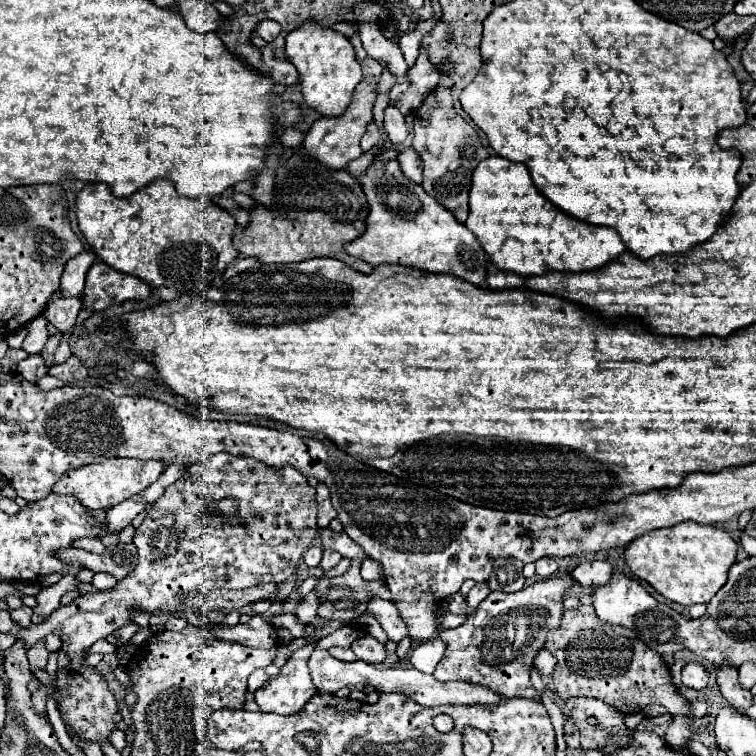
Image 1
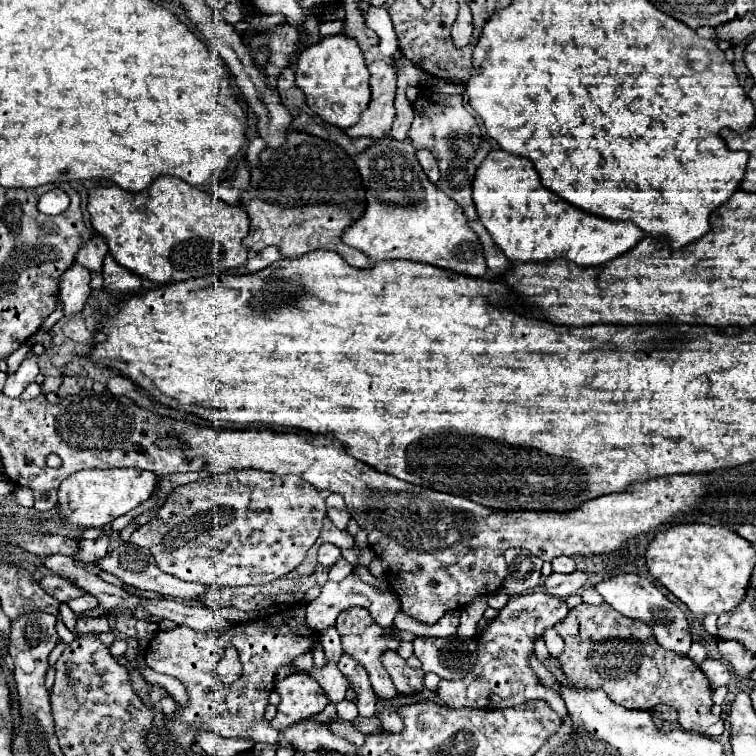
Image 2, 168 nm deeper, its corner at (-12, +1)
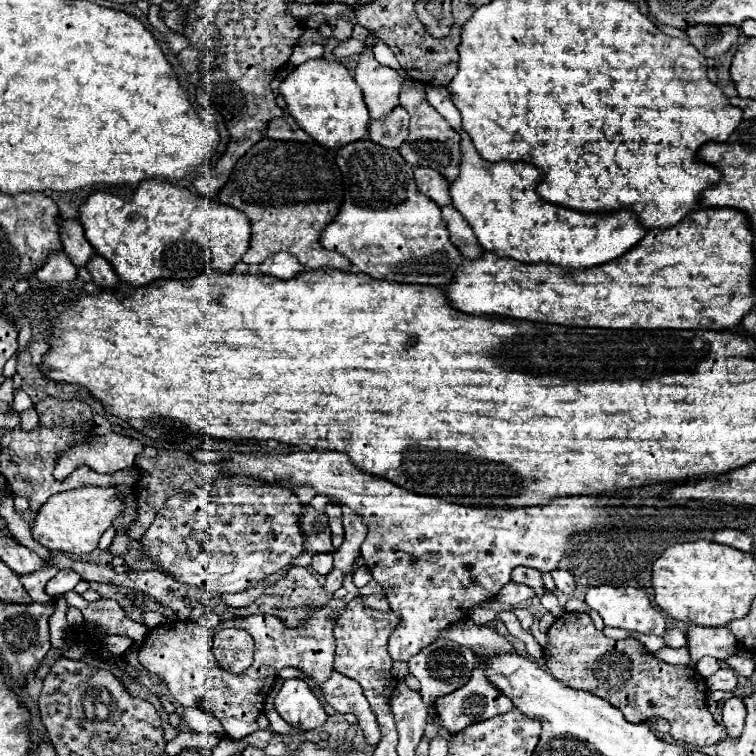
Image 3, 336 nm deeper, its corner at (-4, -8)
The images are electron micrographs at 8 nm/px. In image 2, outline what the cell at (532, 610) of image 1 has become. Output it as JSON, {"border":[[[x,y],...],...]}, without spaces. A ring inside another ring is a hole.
{"border":[[[532,592],[510,598],[508,604],[500,610],[498,618],[484,630],[480,638],[476,638],[480,646],[480,654],[472,674],[462,678],[460,682],[440,682],[438,696],[450,708],[482,708],[496,710],[518,706],[528,700],[546,700],[554,712],[564,718],[564,704],[560,702],[560,694],[540,684],[534,670],[528,666],[528,654],[534,652],[534,640],[544,634],[546,628],[552,628],[558,620],[566,618],[568,606],[564,600],[544,594]]]}

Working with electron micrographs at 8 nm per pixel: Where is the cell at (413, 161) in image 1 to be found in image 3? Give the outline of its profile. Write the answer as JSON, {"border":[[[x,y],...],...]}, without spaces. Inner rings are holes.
{"border":[[[414,167],[414,179],[418,189],[428,195],[432,201],[436,201],[440,207],[450,203],[450,193],[448,193],[448,183],[444,181],[442,175],[436,175],[434,169],[428,167]]]}

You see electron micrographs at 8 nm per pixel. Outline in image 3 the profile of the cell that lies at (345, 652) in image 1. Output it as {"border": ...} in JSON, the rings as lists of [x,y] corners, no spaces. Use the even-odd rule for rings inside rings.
{"border":[[[332,671],[330,679],[322,687],[324,687],[326,701],[338,713],[354,713],[358,717],[358,727],[364,731],[366,743],[378,745],[380,729],[368,701],[362,695],[362,687],[354,679],[348,679],[338,671]]]}

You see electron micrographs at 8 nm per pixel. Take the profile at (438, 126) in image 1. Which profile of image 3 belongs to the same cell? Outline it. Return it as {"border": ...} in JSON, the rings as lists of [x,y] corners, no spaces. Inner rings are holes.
{"border":[[[416,85],[410,89],[400,91],[400,105],[410,113],[410,135],[398,149],[404,161],[412,167],[426,165],[436,169],[448,183],[454,183],[454,179],[460,173],[460,161],[462,161],[462,147],[460,147],[460,135],[454,131],[448,121],[426,101],[426,91]]]}

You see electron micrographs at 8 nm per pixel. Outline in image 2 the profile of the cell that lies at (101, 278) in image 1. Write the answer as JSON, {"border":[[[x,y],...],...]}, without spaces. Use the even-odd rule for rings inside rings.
{"border":[[[110,254],[104,258],[102,276],[104,276],[104,288],[108,292],[132,292],[140,288],[140,276],[120,266]]]}

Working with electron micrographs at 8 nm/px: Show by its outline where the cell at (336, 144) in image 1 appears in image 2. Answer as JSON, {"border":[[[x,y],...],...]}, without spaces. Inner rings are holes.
{"border":[[[372,62],[370,70],[370,86],[372,86],[372,100],[368,110],[362,114],[360,122],[346,130],[348,136],[368,136],[368,138],[384,138],[390,130],[396,108],[396,70],[388,62]]]}

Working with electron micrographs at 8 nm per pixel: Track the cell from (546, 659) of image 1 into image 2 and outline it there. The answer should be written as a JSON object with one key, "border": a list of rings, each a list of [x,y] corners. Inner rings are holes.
{"border":[[[548,628],[543,634],[543,640],[548,650],[550,650],[550,656],[556,658],[560,656],[560,650],[564,648],[564,642],[562,638],[558,636],[558,632],[554,628]]]}

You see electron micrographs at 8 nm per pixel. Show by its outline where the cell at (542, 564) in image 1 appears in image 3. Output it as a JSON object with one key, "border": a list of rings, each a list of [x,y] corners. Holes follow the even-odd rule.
{"border":[[[554,569],[554,571],[550,571],[550,573],[552,573],[552,579],[554,579],[554,583],[556,583],[556,589],[560,589],[560,591],[564,591],[564,593],[572,593],[572,591],[576,589],[574,577],[572,577],[568,571],[564,571],[564,569]]]}

